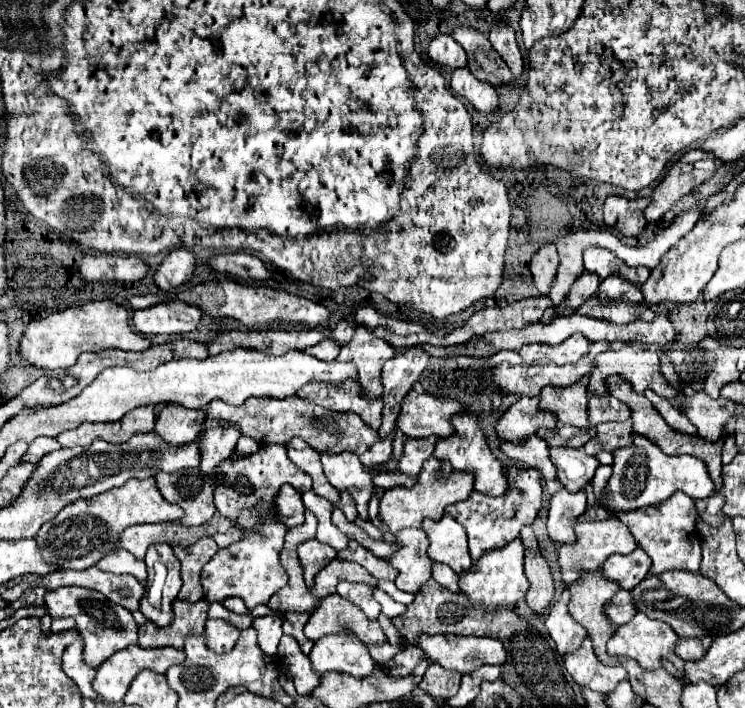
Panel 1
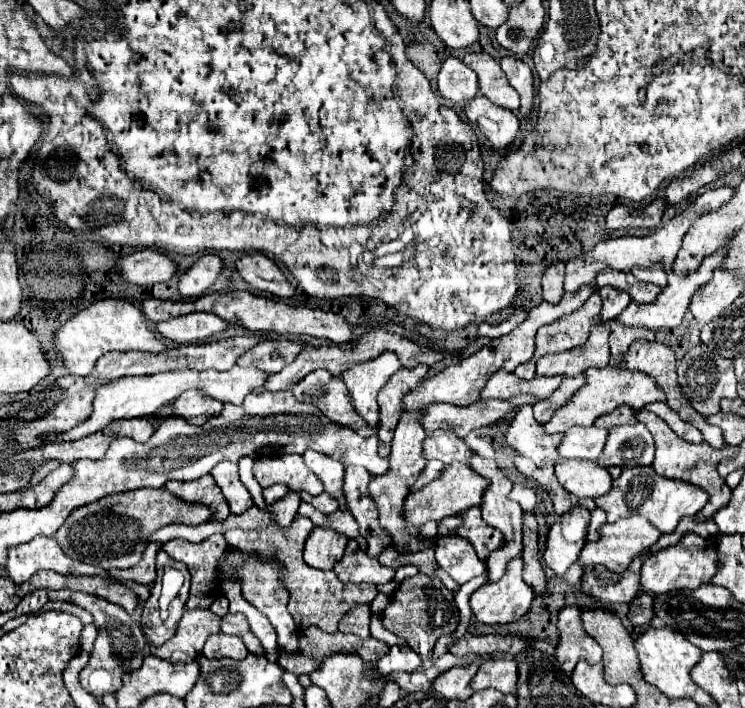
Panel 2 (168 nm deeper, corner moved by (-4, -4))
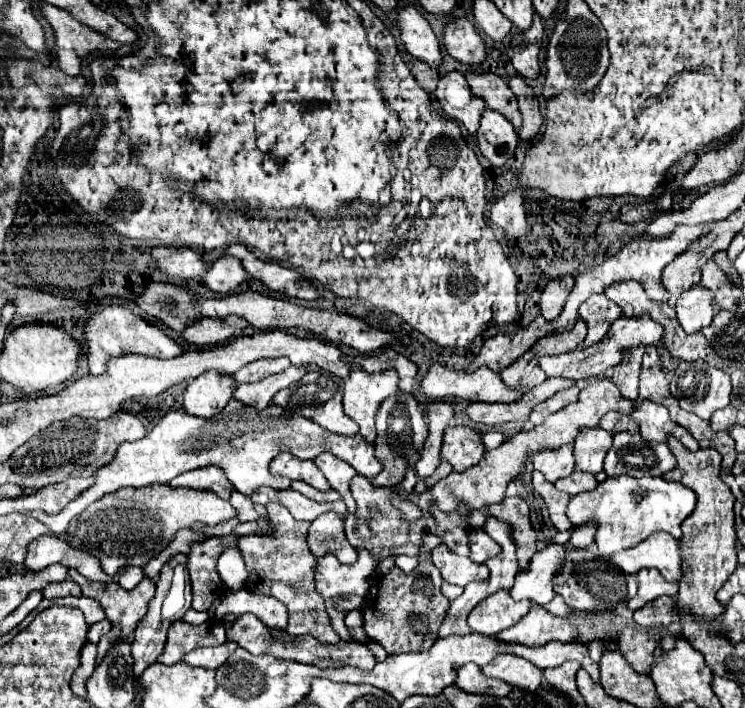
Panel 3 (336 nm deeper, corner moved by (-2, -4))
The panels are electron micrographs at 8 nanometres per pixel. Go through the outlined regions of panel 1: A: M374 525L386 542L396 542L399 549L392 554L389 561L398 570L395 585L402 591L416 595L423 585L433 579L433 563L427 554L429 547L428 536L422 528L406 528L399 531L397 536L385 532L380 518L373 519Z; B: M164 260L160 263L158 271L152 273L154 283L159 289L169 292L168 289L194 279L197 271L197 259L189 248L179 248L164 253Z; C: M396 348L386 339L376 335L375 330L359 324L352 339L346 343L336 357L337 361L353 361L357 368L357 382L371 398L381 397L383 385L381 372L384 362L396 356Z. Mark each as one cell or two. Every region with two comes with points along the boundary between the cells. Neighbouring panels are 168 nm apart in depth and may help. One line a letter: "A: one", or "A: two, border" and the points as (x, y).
A: one
B: one
C: one

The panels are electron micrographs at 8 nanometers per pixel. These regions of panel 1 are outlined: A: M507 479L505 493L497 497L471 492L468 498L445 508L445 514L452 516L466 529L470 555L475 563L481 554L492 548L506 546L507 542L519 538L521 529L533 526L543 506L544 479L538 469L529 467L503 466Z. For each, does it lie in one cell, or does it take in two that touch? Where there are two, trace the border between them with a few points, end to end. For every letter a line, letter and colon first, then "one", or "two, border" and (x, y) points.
A: one

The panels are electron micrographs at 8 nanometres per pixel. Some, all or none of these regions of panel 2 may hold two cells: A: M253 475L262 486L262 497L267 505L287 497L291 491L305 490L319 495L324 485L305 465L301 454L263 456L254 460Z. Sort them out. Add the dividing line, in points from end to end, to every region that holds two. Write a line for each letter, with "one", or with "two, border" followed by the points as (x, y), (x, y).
A: two, border (262, 488), (280, 482), (284, 483), (291, 490)

